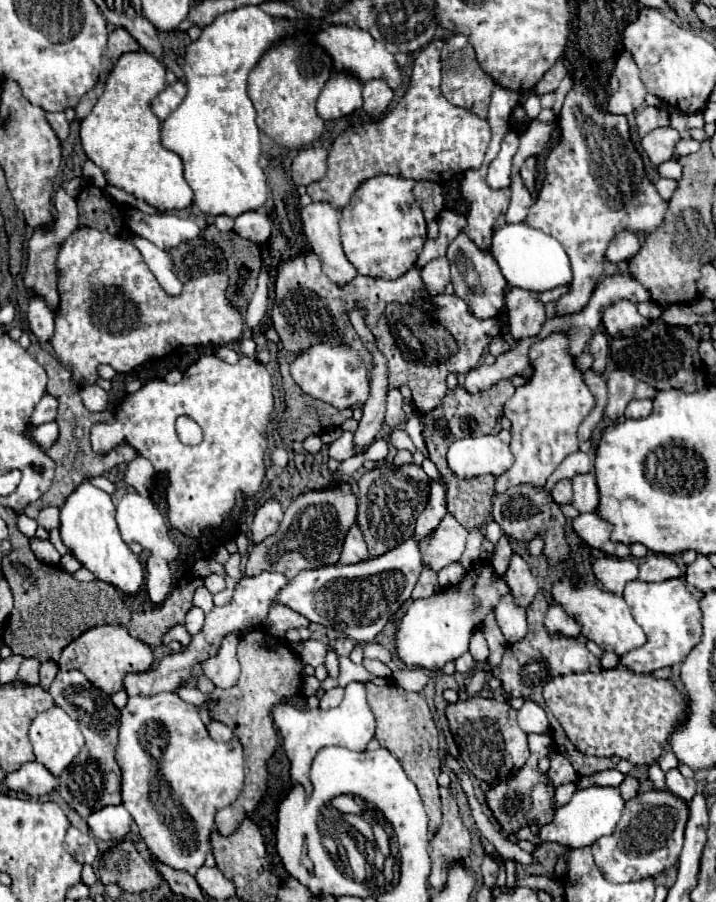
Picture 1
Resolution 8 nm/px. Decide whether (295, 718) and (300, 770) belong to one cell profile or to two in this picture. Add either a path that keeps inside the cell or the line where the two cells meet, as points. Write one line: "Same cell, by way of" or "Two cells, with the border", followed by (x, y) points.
Same cell, by way of (301, 744)

